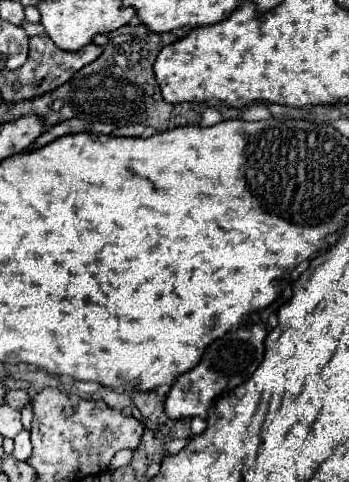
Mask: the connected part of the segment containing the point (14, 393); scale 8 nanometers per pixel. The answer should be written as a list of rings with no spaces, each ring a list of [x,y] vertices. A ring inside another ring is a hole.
[[[12,389],[12,391],[8,391],[8,395],[6,395],[6,403],[8,403],[10,407],[18,409],[18,411],[22,411],[30,401],[32,401],[32,399],[30,399],[30,393],[28,393],[28,391]]]

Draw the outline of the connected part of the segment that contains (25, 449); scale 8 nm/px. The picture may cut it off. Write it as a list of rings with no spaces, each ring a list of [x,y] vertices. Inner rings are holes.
[[[20,431],[18,437],[14,439],[16,447],[14,447],[14,453],[12,457],[16,457],[18,461],[26,461],[30,455],[32,455],[32,443],[30,443],[30,433],[28,431]]]

